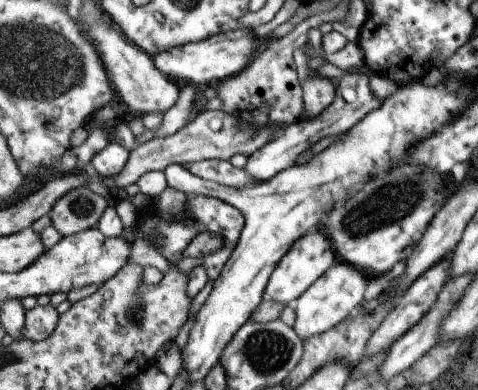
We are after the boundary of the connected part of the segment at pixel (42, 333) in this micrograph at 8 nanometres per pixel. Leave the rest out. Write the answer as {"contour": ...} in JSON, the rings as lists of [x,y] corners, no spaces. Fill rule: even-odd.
{"contour":[[[50,305],[35,306],[26,314],[24,336],[31,342],[47,340],[59,327],[58,310]]]}

